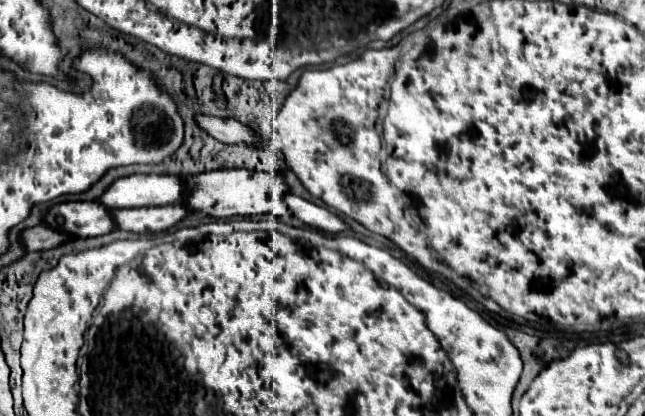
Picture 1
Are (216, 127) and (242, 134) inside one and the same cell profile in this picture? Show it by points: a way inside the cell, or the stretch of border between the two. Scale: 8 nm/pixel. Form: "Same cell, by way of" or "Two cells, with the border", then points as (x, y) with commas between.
Same cell, by way of (229, 130)

